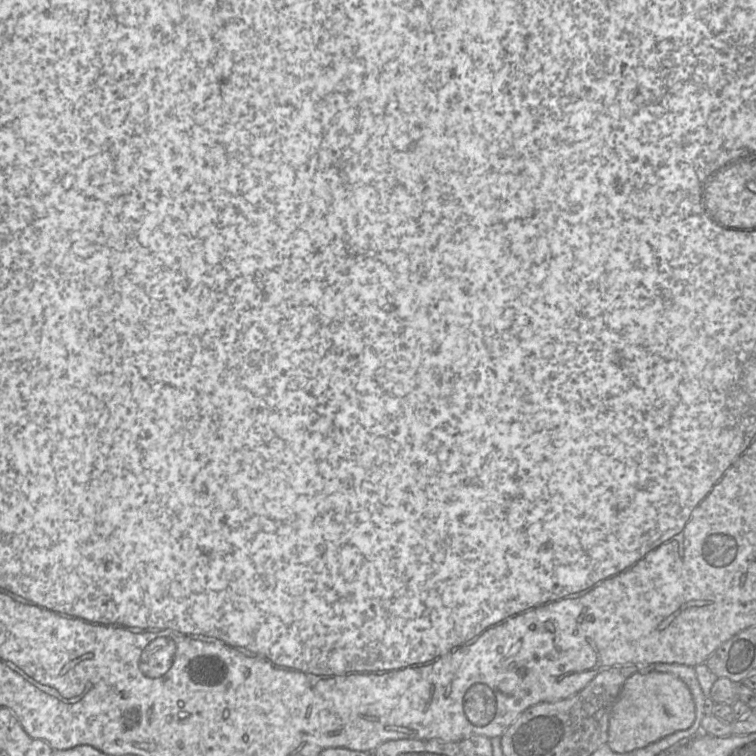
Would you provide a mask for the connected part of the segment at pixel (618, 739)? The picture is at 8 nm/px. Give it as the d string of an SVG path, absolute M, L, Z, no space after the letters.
M641 668L625 681L612 708L606 744L614 752L629 753L678 731L689 729L695 718L693 696L680 678Z

